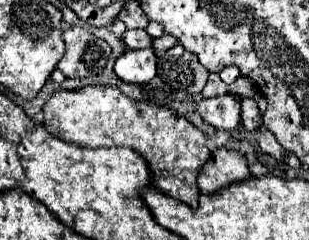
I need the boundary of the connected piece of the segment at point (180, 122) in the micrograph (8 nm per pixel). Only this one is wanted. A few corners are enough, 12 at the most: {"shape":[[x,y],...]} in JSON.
{"shape":[[114,85],[62,89],[42,125],[80,147],[130,147],[190,205],[250,175],[242,153]]}

